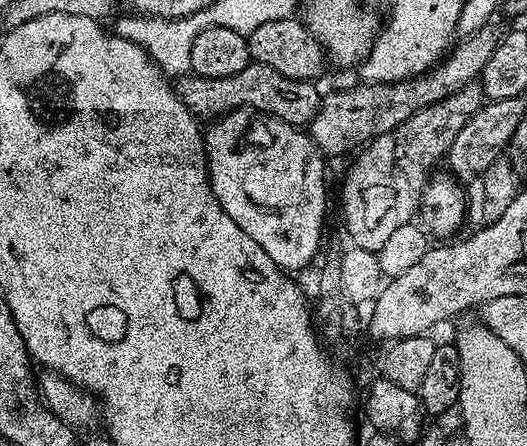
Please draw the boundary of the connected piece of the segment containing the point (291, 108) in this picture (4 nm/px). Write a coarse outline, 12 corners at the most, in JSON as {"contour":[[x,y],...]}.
{"contour":[[251,61],[236,76],[186,76],[178,99],[195,119],[256,110],[309,127],[313,81]]}

